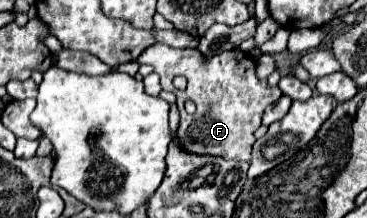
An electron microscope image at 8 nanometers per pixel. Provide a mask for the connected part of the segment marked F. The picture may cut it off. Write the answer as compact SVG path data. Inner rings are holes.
M153 44L137 58L137 62L151 64L161 78L161 88L177 96L177 108L181 114L177 136L181 138L185 150L197 154L223 156L225 160L245 162L251 158L251 146L255 142L253 132L261 126L261 114L269 104L277 102L277 98L281 96L279 88L271 88L265 80L257 80L255 60L251 56L243 52L229 52L205 58L199 50L193 48L175 50L165 44ZM175 76L187 78L185 92L179 92L171 84ZM187 98L197 104L195 114L185 112L183 104Z

